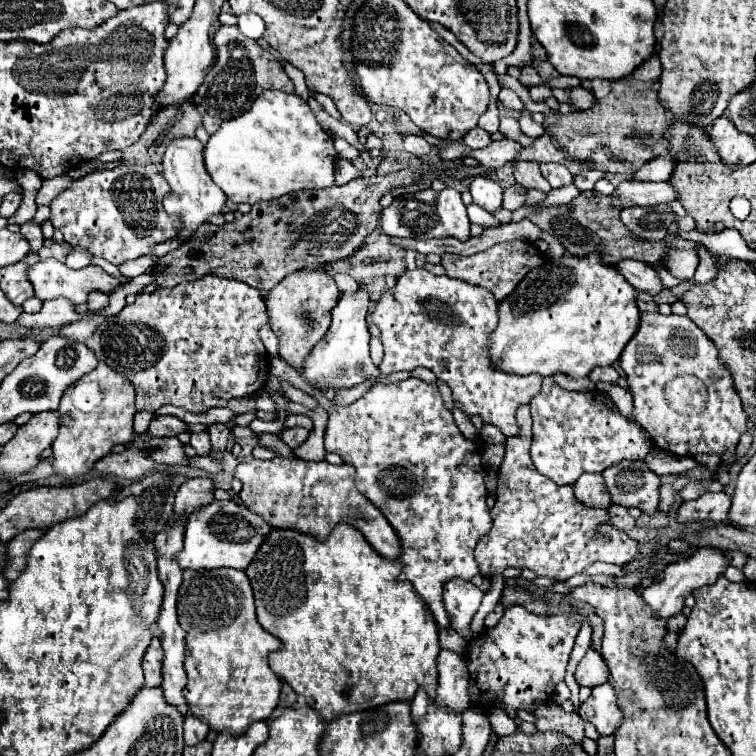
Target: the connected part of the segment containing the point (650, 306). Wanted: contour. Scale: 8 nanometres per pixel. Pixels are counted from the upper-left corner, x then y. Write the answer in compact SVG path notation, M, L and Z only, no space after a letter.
M638 291L638 309L644 313L644 311L658 311L658 305L656 301L648 295L648 293L642 293Z

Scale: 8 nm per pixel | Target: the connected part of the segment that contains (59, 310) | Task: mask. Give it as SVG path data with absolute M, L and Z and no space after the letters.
M58 297L56 301L44 301L42 309L35 314L23 312L17 319L16 324L26 328L52 328L60 329L74 321L80 321L82 317L92 316L94 313L88 311L80 315L76 311L76 305L64 297Z

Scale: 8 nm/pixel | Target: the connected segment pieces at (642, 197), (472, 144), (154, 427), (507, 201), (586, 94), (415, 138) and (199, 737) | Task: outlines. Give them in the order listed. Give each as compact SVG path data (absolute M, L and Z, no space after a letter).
M622 181L614 191L614 207L624 209L626 205L658 205L678 199L678 191L672 183L654 181Z
M474 127L470 133L466 133L466 137L464 137L464 145L466 147L470 147L470 149L484 149L484 147L488 147L490 145L490 135L484 131L484 129L480 129L480 127Z
M170 415L156 417L148 427L148 435L152 437L166 437L166 435L170 437L170 435L180 435L184 431L188 431L188 425L182 419L170 417Z
M512 185L504 191L504 203L502 203L504 209L516 211L524 207L524 203L526 203L526 189L522 185Z
M584 87L566 89L566 93L570 95L570 99L572 99L570 105L572 105L574 109L590 109L590 107L594 107L594 103L596 103L594 95L592 95L588 89L584 89Z
M408 135L408 137L404 139L404 149L406 149L408 153L412 153L414 157L424 157L424 155L430 153L432 145L430 145L424 137L420 137L420 135Z
M188 715L184 719L184 743L186 745L198 745L200 741L204 741L208 735L208 725L204 721L200 721L194 715Z

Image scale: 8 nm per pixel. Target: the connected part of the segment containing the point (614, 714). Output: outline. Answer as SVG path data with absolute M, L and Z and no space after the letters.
M608 681L600 687L594 687L588 701L582 703L578 715L584 721L592 723L602 737L608 737L608 735L612 737L624 717L616 705L616 693L614 693L612 683Z

